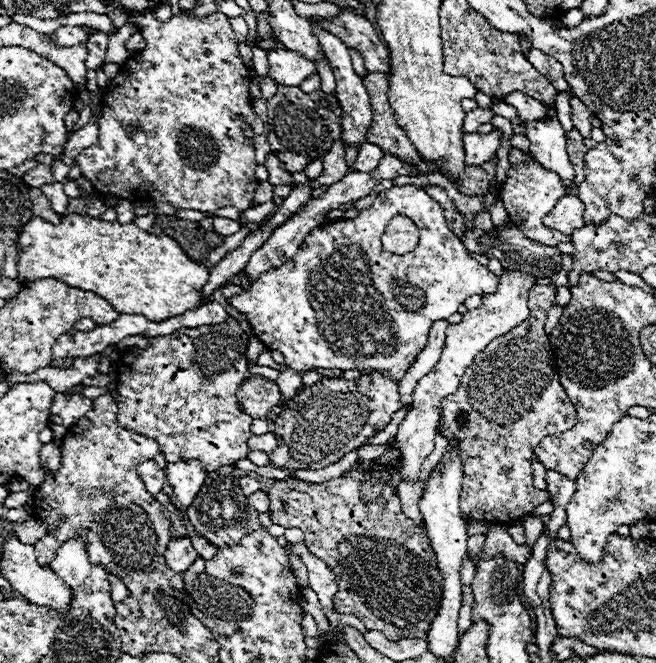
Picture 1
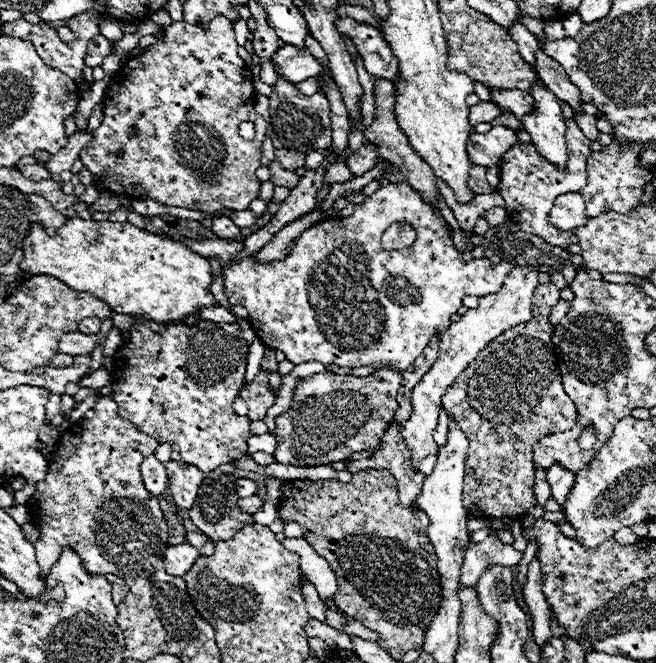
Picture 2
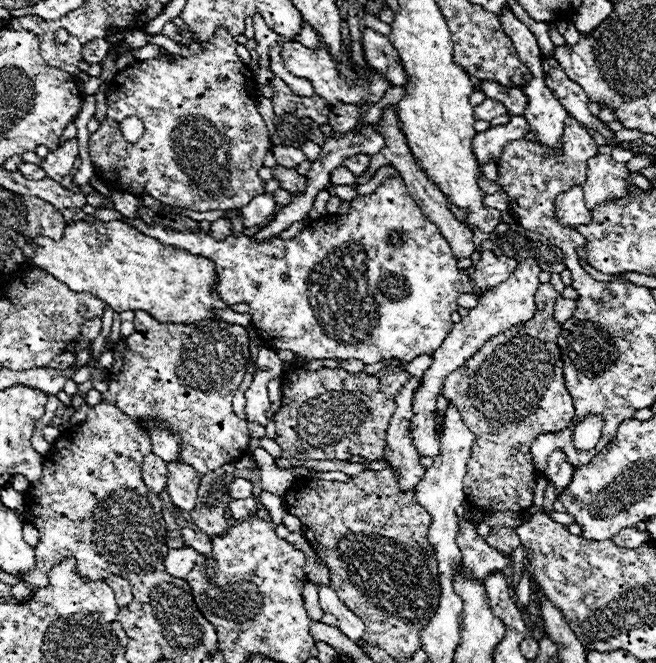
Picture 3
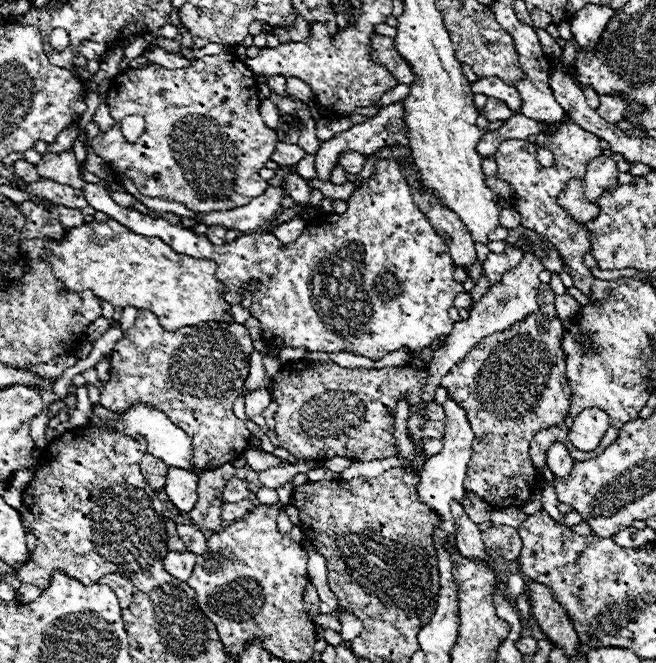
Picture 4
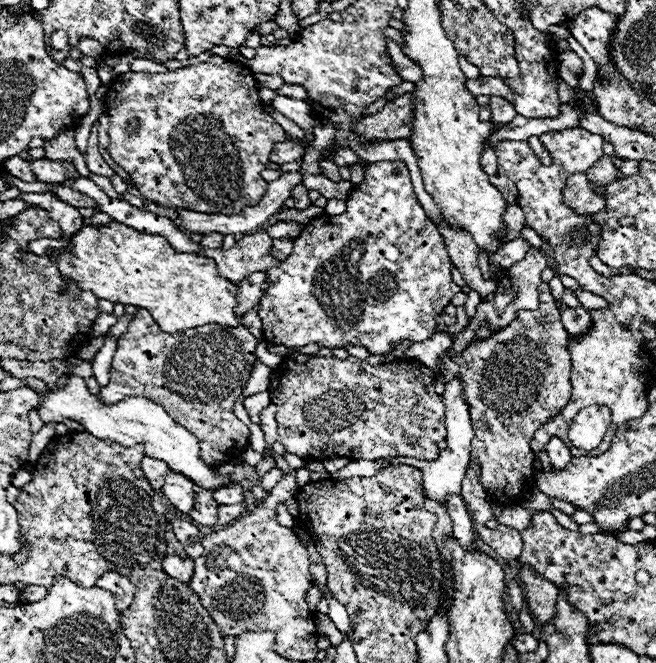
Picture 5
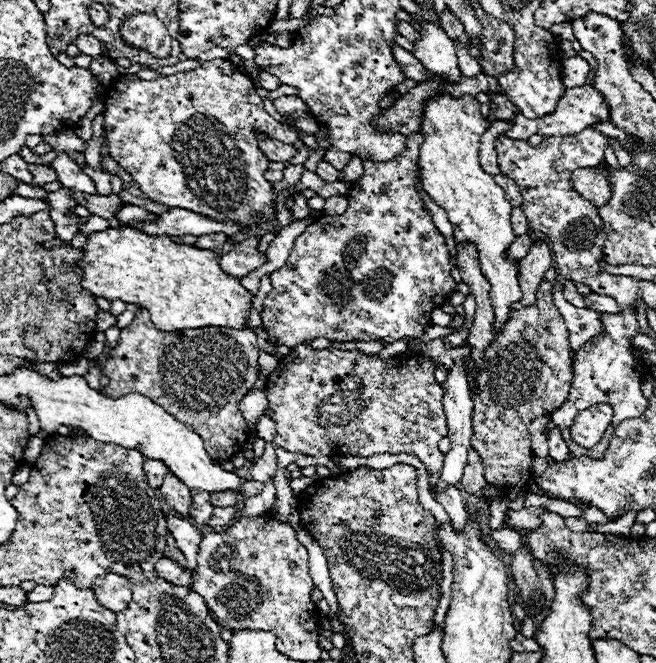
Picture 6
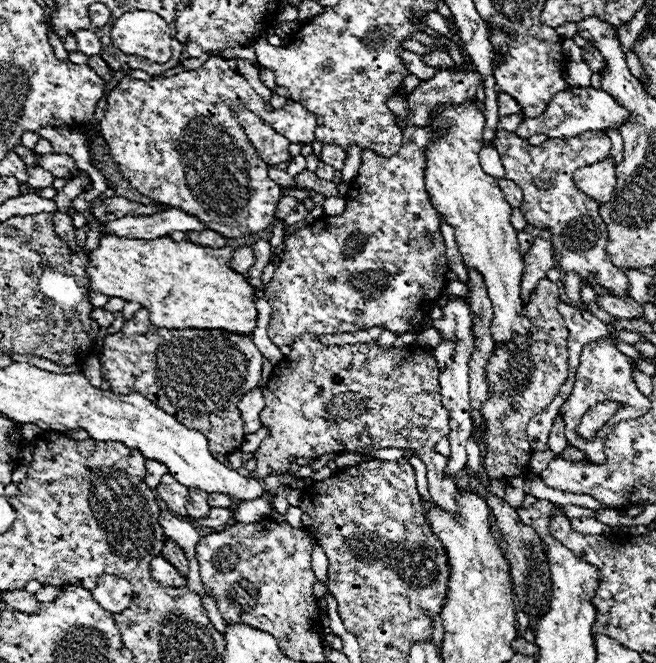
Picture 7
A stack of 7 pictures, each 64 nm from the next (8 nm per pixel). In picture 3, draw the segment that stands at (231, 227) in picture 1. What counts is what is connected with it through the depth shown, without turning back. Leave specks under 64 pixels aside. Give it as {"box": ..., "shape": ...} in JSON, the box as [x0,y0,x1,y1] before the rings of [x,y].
{"box":[210,218,232,240],"shape":[[[220,218],[220,220],[216,220],[216,222],[212,222],[212,226],[210,226],[210,236],[214,238],[214,240],[224,240],[226,236],[230,236],[232,232],[230,232],[230,222],[228,220],[224,220],[224,218]]]}

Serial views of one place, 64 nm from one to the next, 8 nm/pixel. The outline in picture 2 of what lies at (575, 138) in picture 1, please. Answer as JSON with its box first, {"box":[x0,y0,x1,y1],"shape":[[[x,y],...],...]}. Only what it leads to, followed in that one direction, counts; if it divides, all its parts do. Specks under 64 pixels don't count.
{"box":[496,118,594,246],"shape":[[[570,118],[566,122],[566,126],[568,126],[568,132],[566,132],[566,146],[568,146],[566,170],[562,170],[554,164],[548,164],[532,144],[516,142],[514,146],[508,148],[508,152],[504,152],[504,156],[500,160],[500,184],[496,186],[498,194],[506,200],[506,212],[510,216],[510,220],[516,222],[524,232],[542,236],[548,244],[554,244],[554,246],[578,244],[578,236],[574,236],[572,232],[558,230],[556,226],[552,226],[548,222],[548,212],[552,210],[556,196],[579,191],[586,185],[586,160],[594,152],[590,148],[590,140],[582,134],[582,130],[578,128],[574,118]]]}

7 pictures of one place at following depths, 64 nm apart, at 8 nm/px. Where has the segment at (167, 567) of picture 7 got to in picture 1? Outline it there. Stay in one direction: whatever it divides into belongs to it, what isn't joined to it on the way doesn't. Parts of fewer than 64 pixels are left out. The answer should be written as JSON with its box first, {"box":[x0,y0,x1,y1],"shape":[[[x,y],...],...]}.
{"box":[164,538,198,574],"shape":[[[178,538],[178,540],[170,540],[164,558],[166,558],[168,568],[180,574],[190,568],[190,564],[198,558],[198,552],[192,548],[190,538]]]}

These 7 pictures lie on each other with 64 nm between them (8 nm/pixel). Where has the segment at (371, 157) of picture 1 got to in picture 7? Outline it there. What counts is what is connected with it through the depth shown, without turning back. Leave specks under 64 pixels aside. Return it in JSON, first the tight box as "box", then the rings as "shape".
{"box":[322,142,346,170],"shape":[[[328,142],[322,144],[322,162],[330,164],[336,170],[342,170],[344,158],[346,158],[346,152],[338,144],[328,144]]]}

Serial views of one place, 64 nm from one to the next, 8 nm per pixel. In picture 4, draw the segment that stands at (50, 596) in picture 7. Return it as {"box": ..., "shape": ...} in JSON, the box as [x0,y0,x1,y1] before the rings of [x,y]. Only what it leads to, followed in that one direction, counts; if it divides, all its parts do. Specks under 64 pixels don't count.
{"box":[16,584,42,604],"shape":[[[22,584],[22,586],[16,590],[16,600],[18,600],[20,604],[28,604],[28,602],[36,600],[40,594],[42,594],[42,590],[36,588],[34,584]]]}

